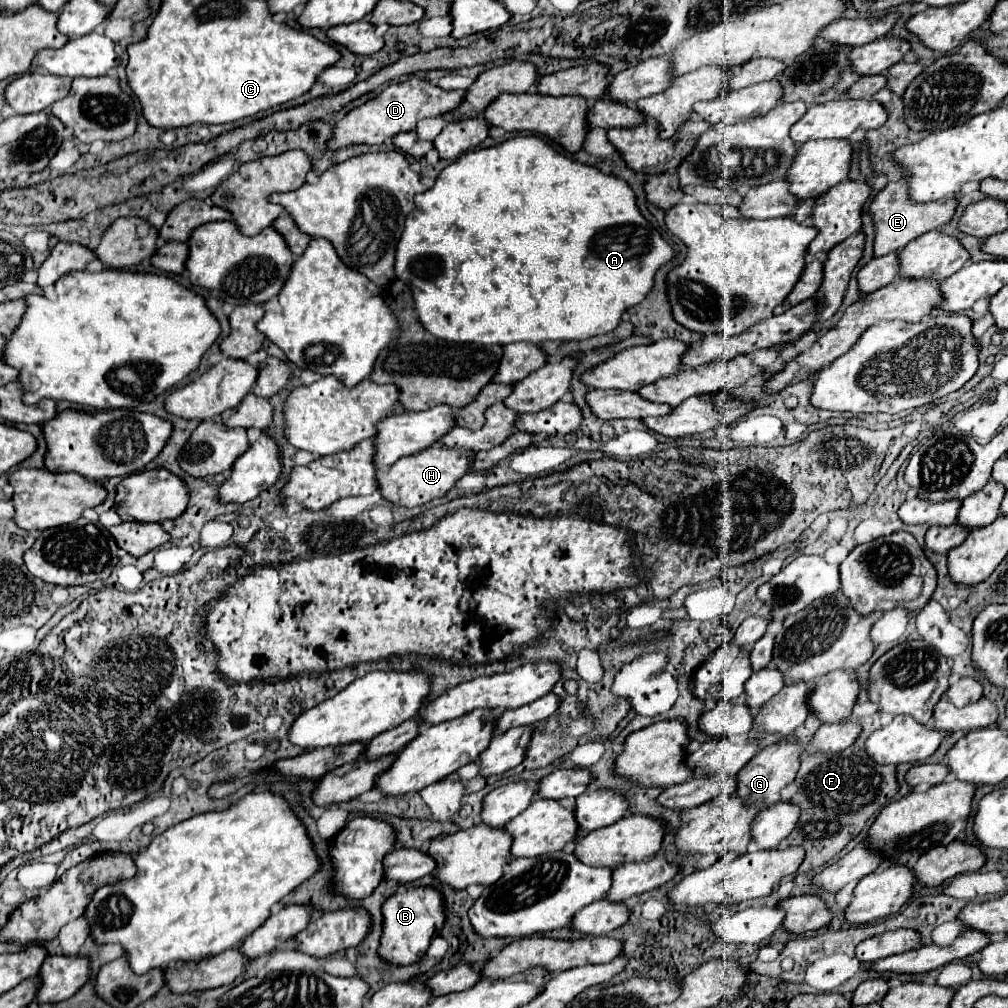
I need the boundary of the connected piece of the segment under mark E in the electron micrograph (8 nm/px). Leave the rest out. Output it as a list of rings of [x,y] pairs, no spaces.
[[[906,178],[890,182],[870,204],[870,212],[876,224],[876,240],[874,240],[874,256],[884,256],[894,250],[902,250],[908,242],[918,238],[918,234],[926,234],[930,230],[940,228],[950,222],[958,208],[956,198],[938,200],[938,202],[910,202],[910,194],[906,194]]]

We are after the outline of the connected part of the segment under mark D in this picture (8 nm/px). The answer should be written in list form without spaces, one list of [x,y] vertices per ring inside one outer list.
[[[410,76],[404,82],[388,86],[384,92],[380,92],[374,100],[368,100],[366,104],[350,110],[336,126],[334,136],[328,142],[328,148],[338,150],[348,144],[384,144],[388,138],[394,138],[398,132],[410,132],[416,130],[416,124],[424,118],[442,116],[452,110],[456,110],[464,98],[466,90],[444,90],[428,80],[420,80],[416,76]]]

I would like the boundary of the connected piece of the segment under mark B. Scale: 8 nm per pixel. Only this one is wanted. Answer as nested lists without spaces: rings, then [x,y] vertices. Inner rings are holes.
[[[408,888],[390,896],[382,906],[382,938],[378,954],[386,958],[386,962],[394,962],[396,966],[410,966],[420,962],[426,954],[432,936],[436,934],[436,922],[440,920],[440,928],[444,924],[444,904],[442,896],[434,888]]]

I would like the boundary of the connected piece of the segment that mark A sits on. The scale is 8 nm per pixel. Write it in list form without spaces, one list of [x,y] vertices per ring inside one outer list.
[[[516,136],[490,148],[464,152],[456,162],[446,166],[436,184],[416,194],[416,210],[406,220],[406,228],[396,246],[396,276],[406,282],[414,294],[414,308],[424,328],[436,338],[448,342],[476,342],[476,344],[512,344],[512,342],[546,342],[546,340],[584,340],[598,334],[612,332],[622,314],[642,302],[654,286],[654,276],[660,266],[674,256],[672,246],[658,234],[658,230],[642,216],[636,206],[636,194],[630,184],[618,176],[602,174],[594,166],[580,164],[560,152],[538,136]]]

